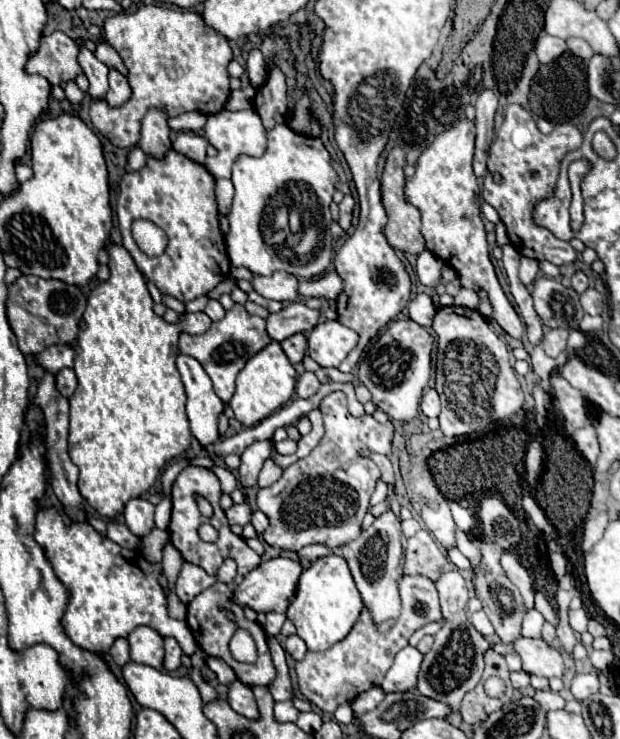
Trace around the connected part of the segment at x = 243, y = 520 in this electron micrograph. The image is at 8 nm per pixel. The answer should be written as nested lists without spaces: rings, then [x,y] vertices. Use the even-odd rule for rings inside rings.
[[[247,502],[235,504],[225,514],[229,518],[229,524],[241,524],[241,526],[245,526],[247,522],[251,522],[251,506]]]

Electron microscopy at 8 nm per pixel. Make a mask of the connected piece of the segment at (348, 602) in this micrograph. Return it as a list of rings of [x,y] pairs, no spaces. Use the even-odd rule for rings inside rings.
[[[329,554],[317,558],[313,566],[305,568],[297,586],[297,594],[287,608],[287,618],[295,624],[297,636],[301,636],[311,652],[323,652],[329,646],[341,642],[357,622],[363,610],[361,594],[353,584],[353,576],[345,558],[339,554]]]

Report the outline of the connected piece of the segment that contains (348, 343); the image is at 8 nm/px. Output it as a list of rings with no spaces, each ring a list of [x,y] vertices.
[[[323,320],[309,334],[309,356],[323,368],[337,368],[355,348],[359,336],[339,320]]]

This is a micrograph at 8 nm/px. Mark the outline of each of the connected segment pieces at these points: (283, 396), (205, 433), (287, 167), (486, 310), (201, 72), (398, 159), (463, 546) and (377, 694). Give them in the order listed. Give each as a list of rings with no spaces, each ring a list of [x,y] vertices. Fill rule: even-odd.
[[[271,342],[259,354],[249,358],[245,368],[237,376],[237,390],[235,390],[235,394],[229,402],[231,410],[235,412],[235,418],[245,428],[259,424],[263,418],[267,418],[269,414],[279,410],[285,402],[289,402],[289,398],[295,392],[295,380],[297,380],[295,368],[287,360],[287,356],[281,350],[279,342]]]
[[[179,354],[175,364],[187,392],[185,408],[191,422],[191,432],[199,444],[209,446],[219,440],[217,418],[223,412],[223,402],[213,392],[211,378],[207,376],[199,360],[187,354]]]
[[[277,124],[277,128],[269,130],[269,146],[261,158],[239,156],[233,164],[233,206],[229,210],[231,230],[225,236],[227,256],[233,266],[243,266],[259,276],[271,276],[277,270],[285,270],[295,274],[297,278],[315,278],[327,270],[333,256],[333,238],[327,232],[331,226],[331,198],[335,192],[337,172],[331,166],[331,156],[325,150],[319,138],[309,138],[293,132],[285,124]],[[283,184],[293,184],[293,208],[301,214],[301,230],[297,234],[289,234],[279,244],[269,244],[261,232],[261,214],[267,206],[271,194],[275,194]]]
[[[479,288],[479,306],[477,306],[477,310],[485,316],[485,318],[493,318],[493,308],[491,308],[491,302],[489,302],[489,296],[487,296],[487,292],[483,290],[483,288]]]
[[[139,6],[133,14],[105,20],[105,40],[119,52],[127,70],[133,96],[127,104],[111,108],[103,100],[91,102],[93,126],[119,148],[133,148],[141,136],[141,120],[149,108],[163,108],[169,116],[183,112],[217,114],[229,98],[227,64],[233,60],[229,42],[213,32],[199,14],[163,6]]]
[[[393,148],[387,156],[387,164],[381,176],[381,188],[383,188],[383,206],[387,210],[389,222],[387,228],[383,229],[384,234],[389,238],[389,244],[397,250],[403,250],[407,254],[421,254],[425,248],[425,238],[421,236],[421,214],[417,208],[413,208],[413,204],[409,204],[405,200],[405,174],[403,174],[403,166],[405,166],[405,152],[401,148]]]
[[[457,530],[457,548],[469,558],[471,566],[477,568],[481,560],[481,544],[473,536],[463,536],[461,530]]]
[[[371,688],[363,694],[359,694],[357,700],[351,702],[351,708],[353,708],[355,714],[365,714],[369,710],[375,710],[383,702],[383,698],[385,698],[385,694],[383,694],[381,688]]]

